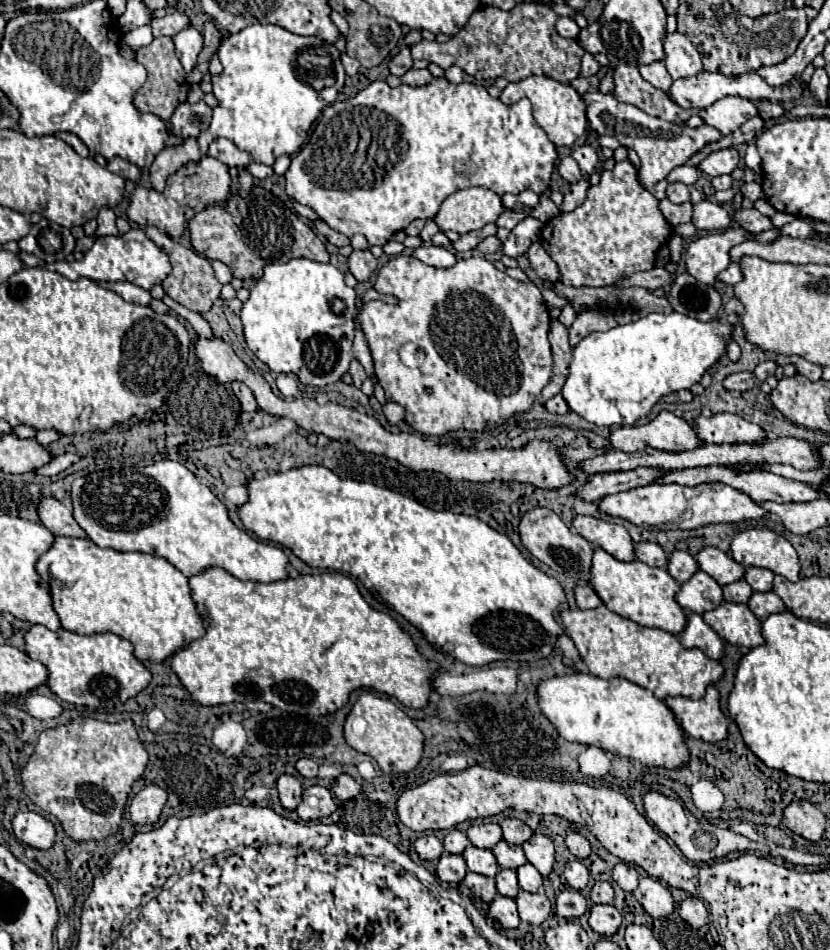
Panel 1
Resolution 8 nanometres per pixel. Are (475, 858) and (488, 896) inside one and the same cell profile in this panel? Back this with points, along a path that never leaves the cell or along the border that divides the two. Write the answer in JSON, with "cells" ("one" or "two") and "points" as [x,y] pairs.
{"cells":"two","points":[[469,871],[475,872],[476,874],[482,874],[482,876],[489,876],[490,878],[494,878]]}

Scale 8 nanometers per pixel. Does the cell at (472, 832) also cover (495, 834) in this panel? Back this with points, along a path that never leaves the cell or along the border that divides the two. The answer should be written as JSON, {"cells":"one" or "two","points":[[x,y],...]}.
{"cells":"one","points":[[493,836]]}

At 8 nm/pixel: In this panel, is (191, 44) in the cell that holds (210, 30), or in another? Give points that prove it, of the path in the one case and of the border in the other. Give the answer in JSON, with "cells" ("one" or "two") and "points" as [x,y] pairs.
{"cells":"two","points":[[187,73],[192,73],[192,70],[195,69],[196,64],[198,63],[200,52],[203,50],[203,34]]}

